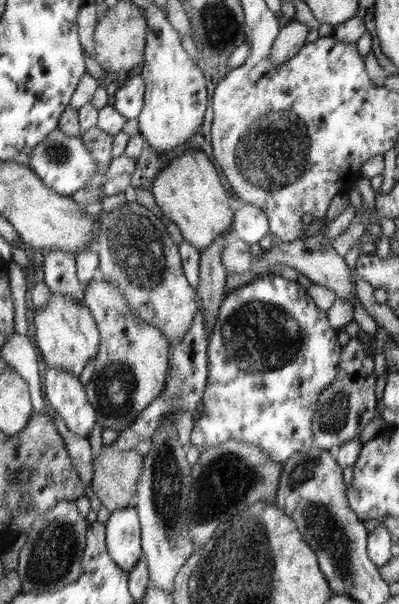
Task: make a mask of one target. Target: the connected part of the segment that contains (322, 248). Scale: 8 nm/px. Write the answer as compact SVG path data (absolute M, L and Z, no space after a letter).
M328 225L322 226L320 230L310 237L302 237L293 241L292 243L282 242L280 244L272 245L271 249L264 252L264 257L253 258L253 263L251 264L251 271L253 273L253 279L258 277L263 277L264 274L272 274L275 263L283 263L296 269L298 273L302 273L310 279L314 284L322 285L337 293L338 301L343 303L353 303L350 301L357 298L357 293L355 292L355 287L353 287L353 281L351 281L352 270L348 268L346 262L344 262L344 257L340 257L330 244L329 239L325 237L325 230Z

